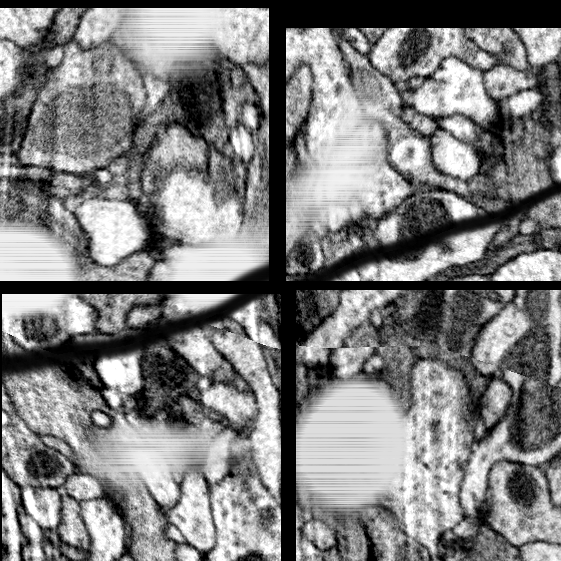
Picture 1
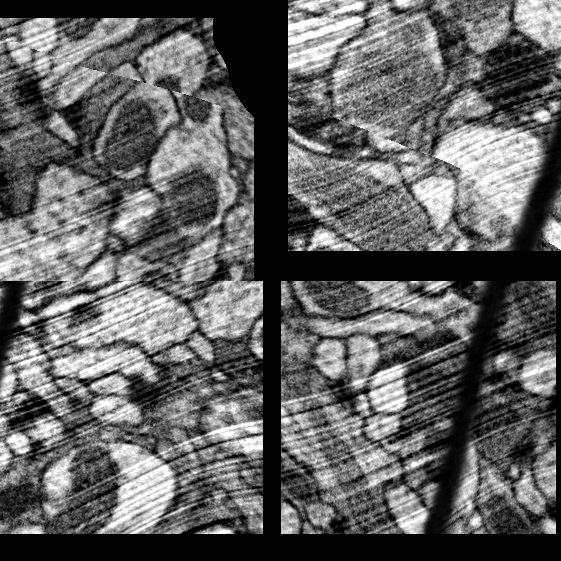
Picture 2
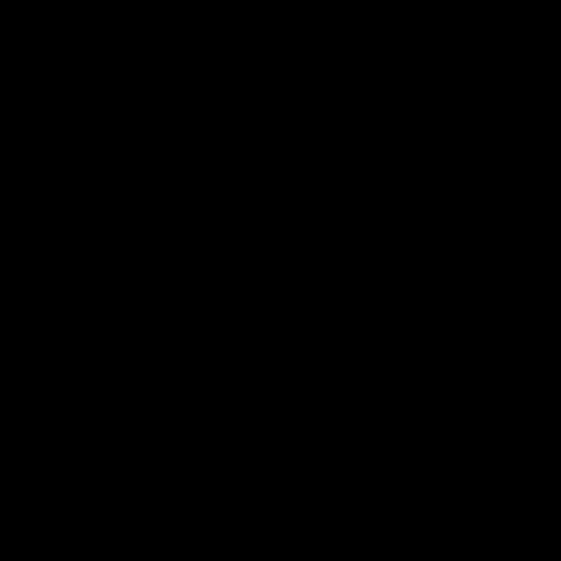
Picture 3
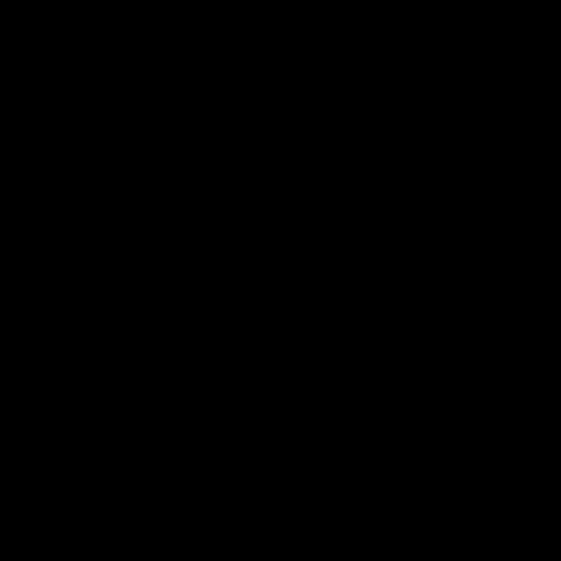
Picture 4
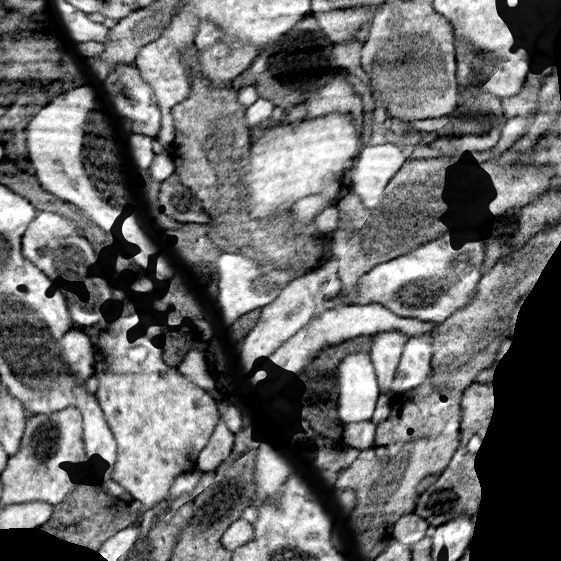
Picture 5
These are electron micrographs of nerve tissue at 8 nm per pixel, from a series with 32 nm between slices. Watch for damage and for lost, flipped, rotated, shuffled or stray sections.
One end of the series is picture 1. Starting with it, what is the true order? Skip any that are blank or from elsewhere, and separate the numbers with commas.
1, 5, 2

